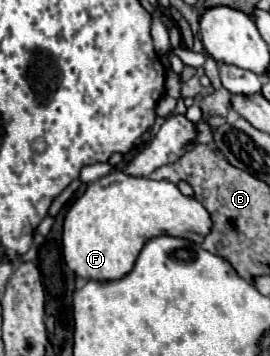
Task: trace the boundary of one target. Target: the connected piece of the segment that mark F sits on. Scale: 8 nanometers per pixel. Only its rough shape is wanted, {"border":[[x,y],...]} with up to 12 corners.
{"border":[[116,170],[62,232],[82,280],[120,280],[154,236],[200,244],[206,208]]}

